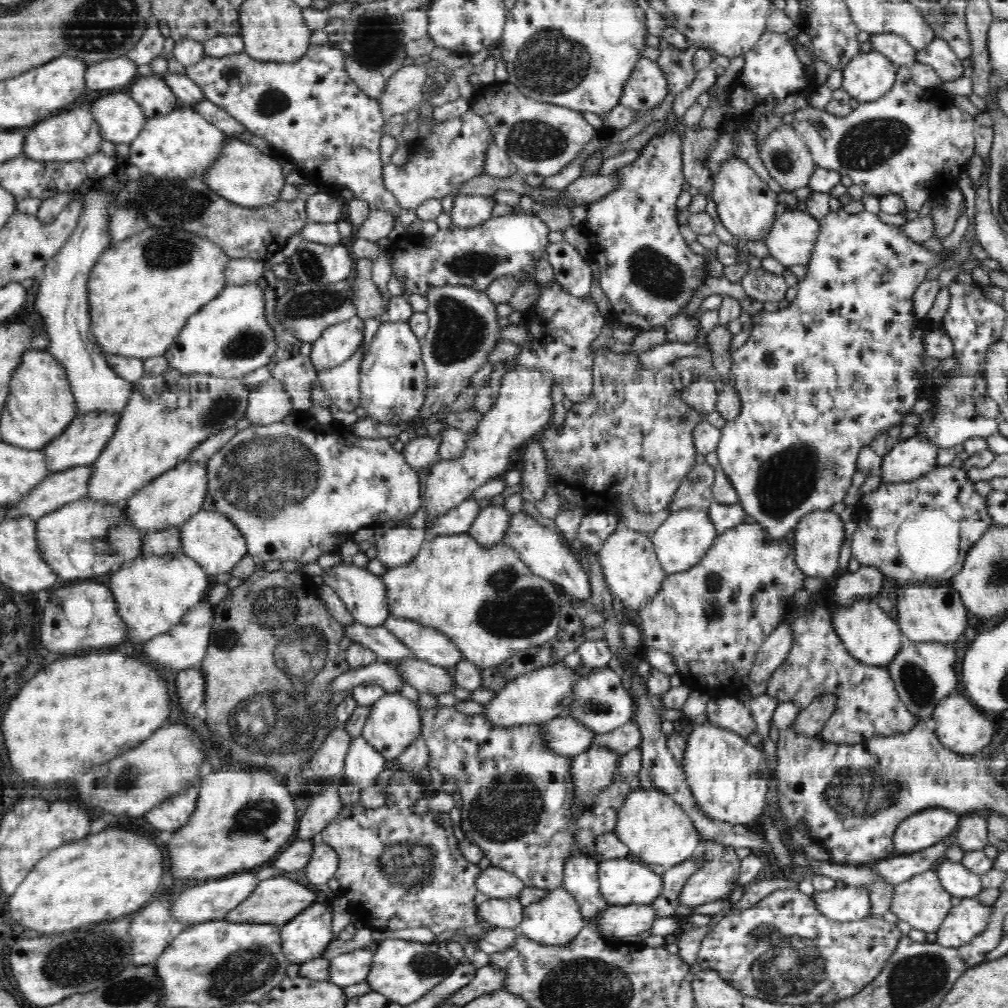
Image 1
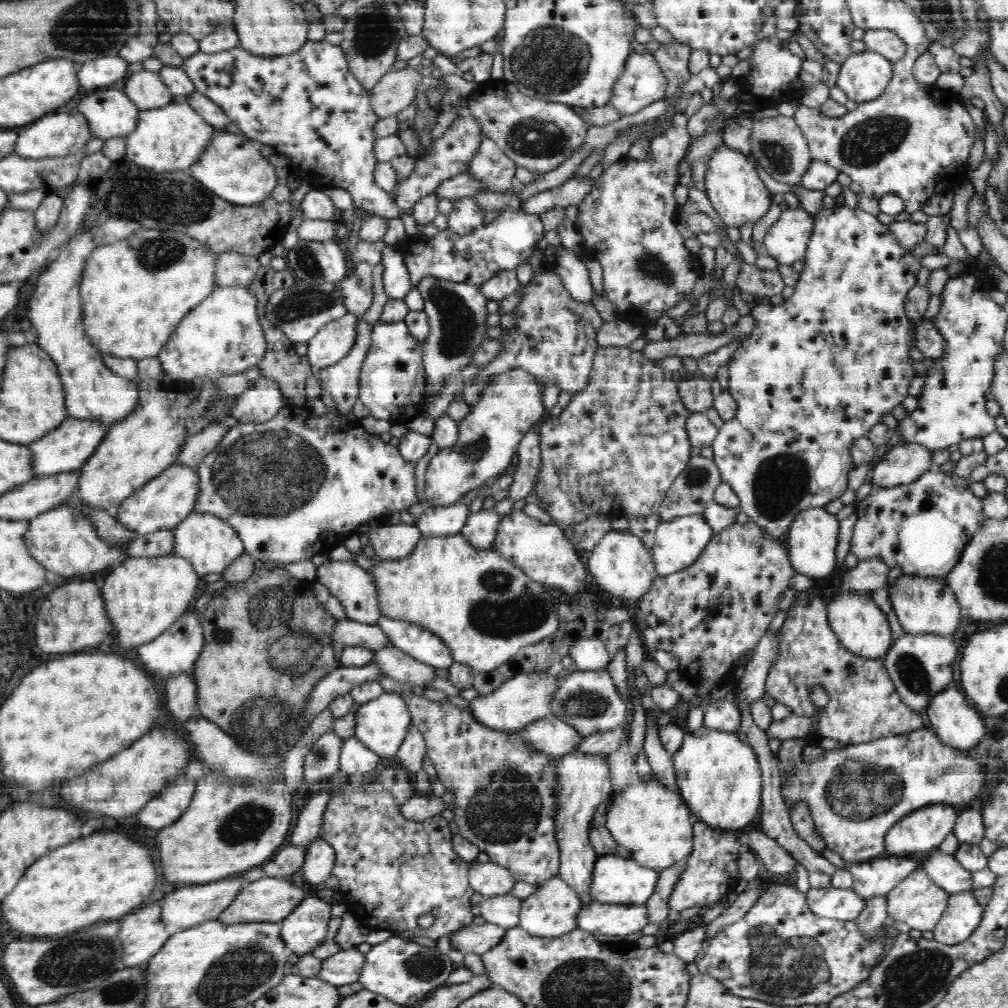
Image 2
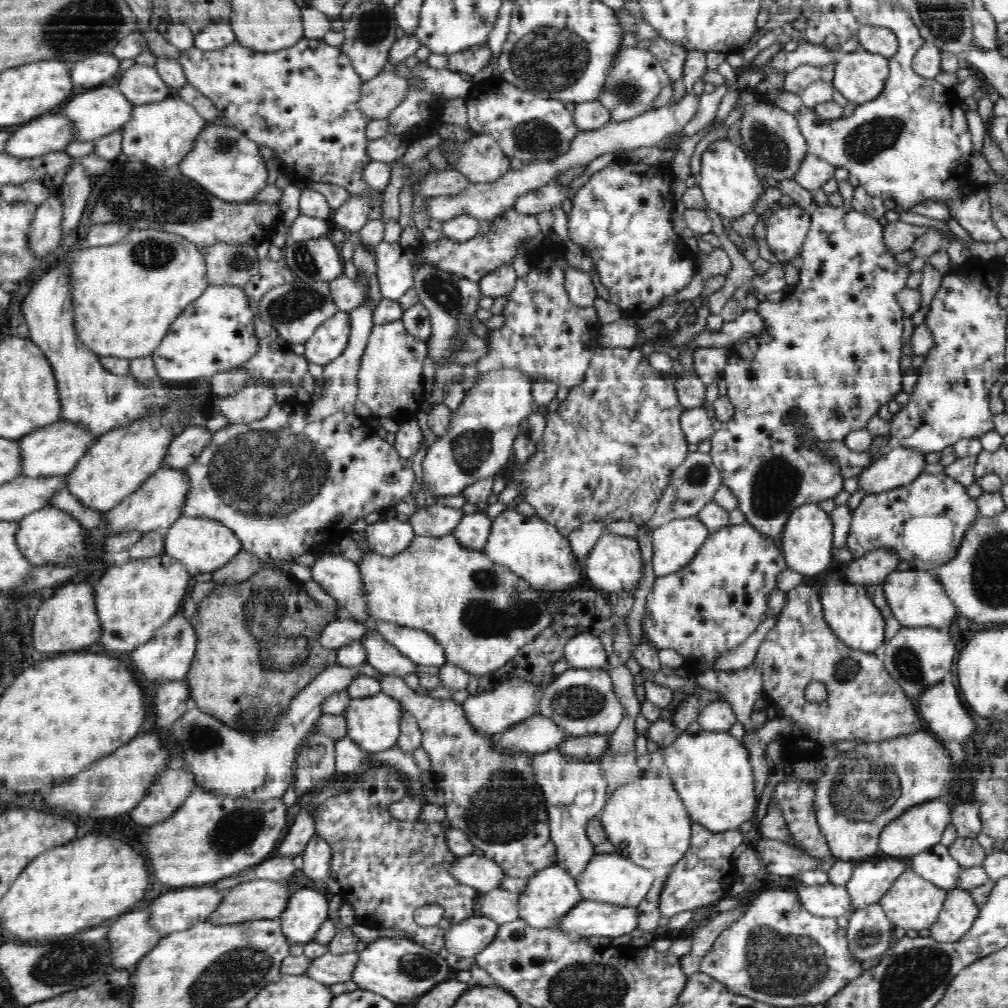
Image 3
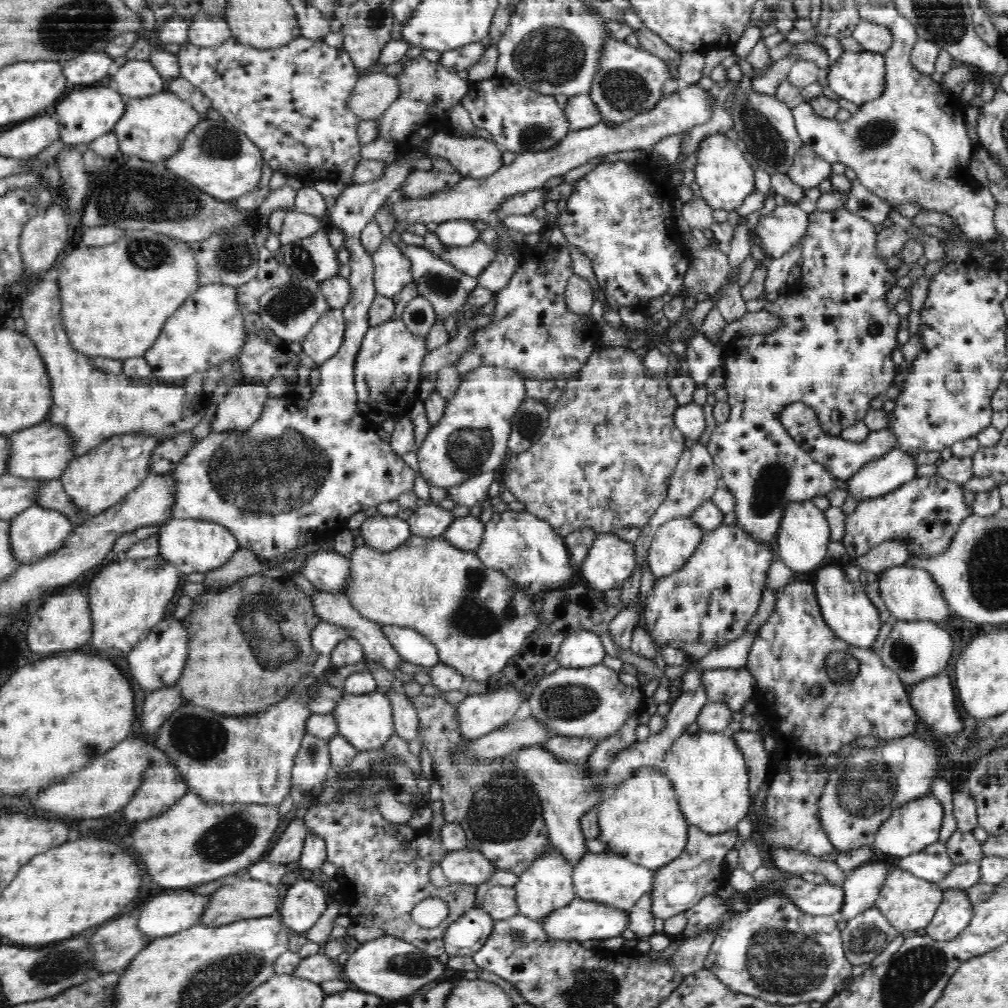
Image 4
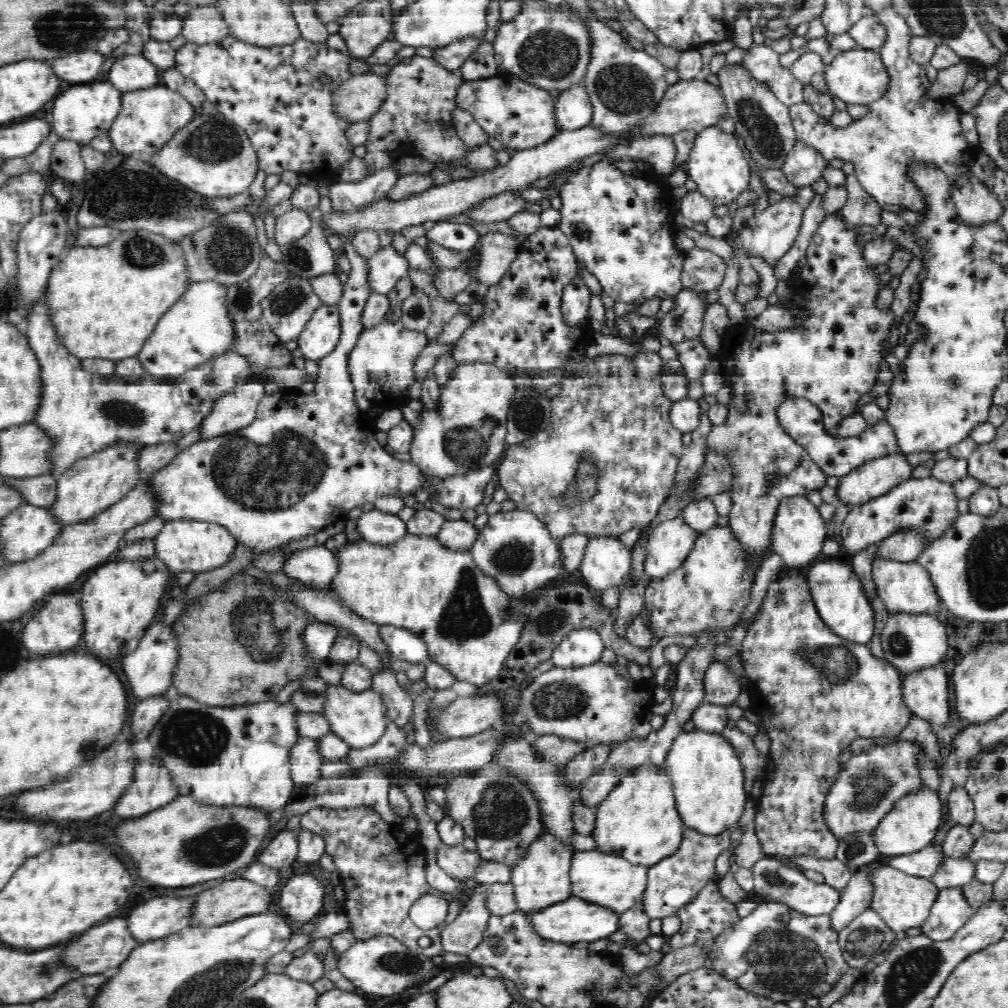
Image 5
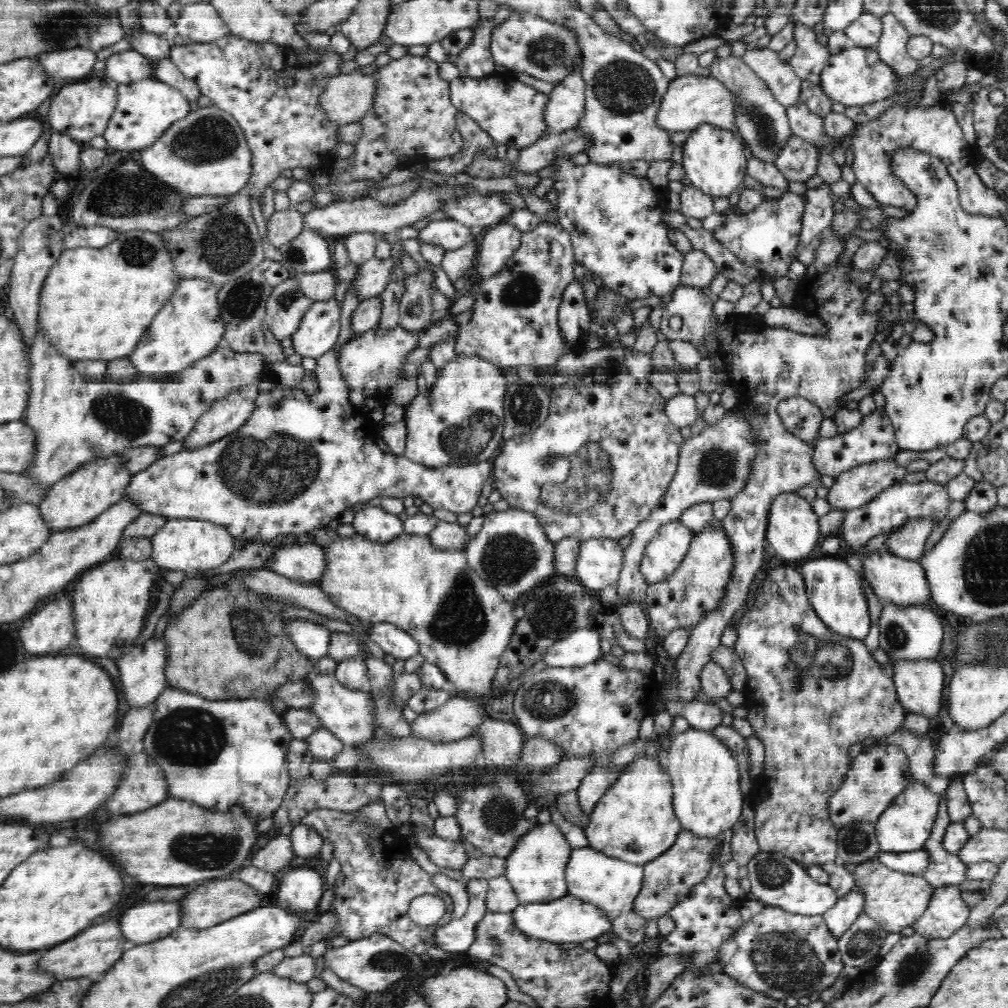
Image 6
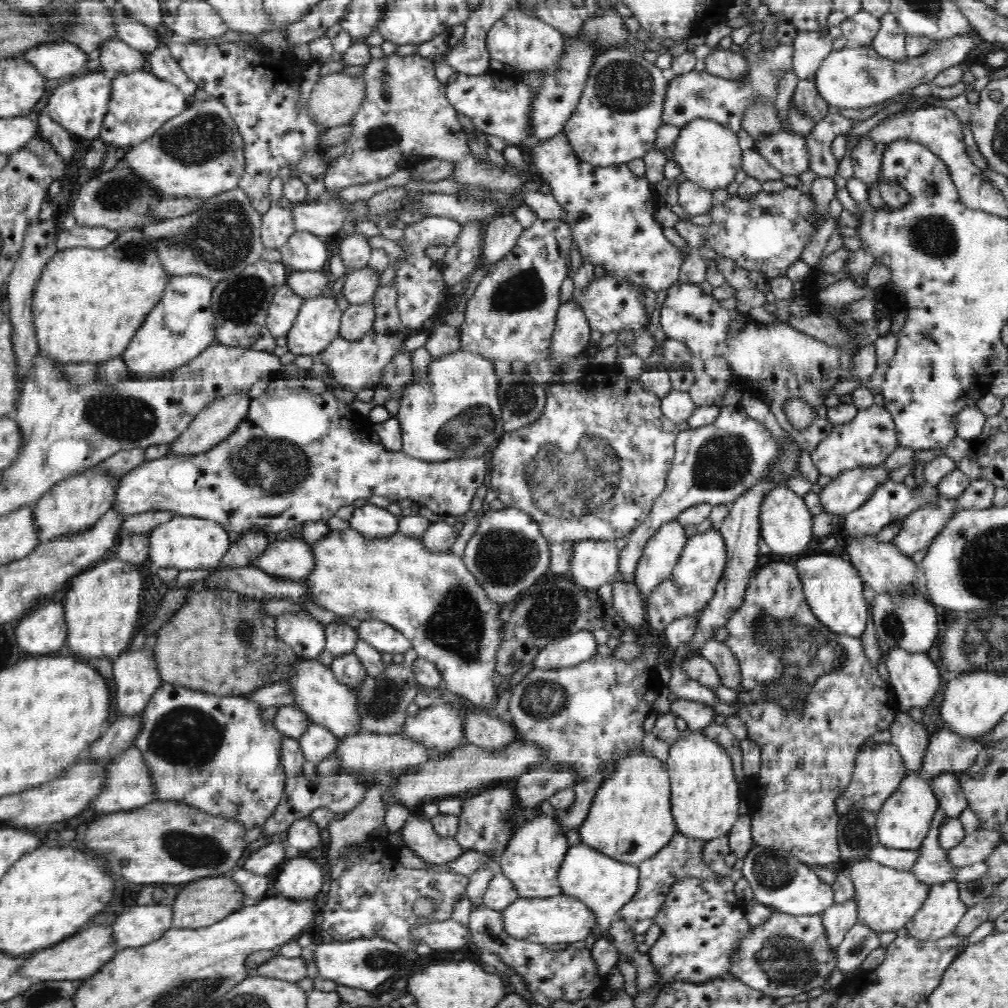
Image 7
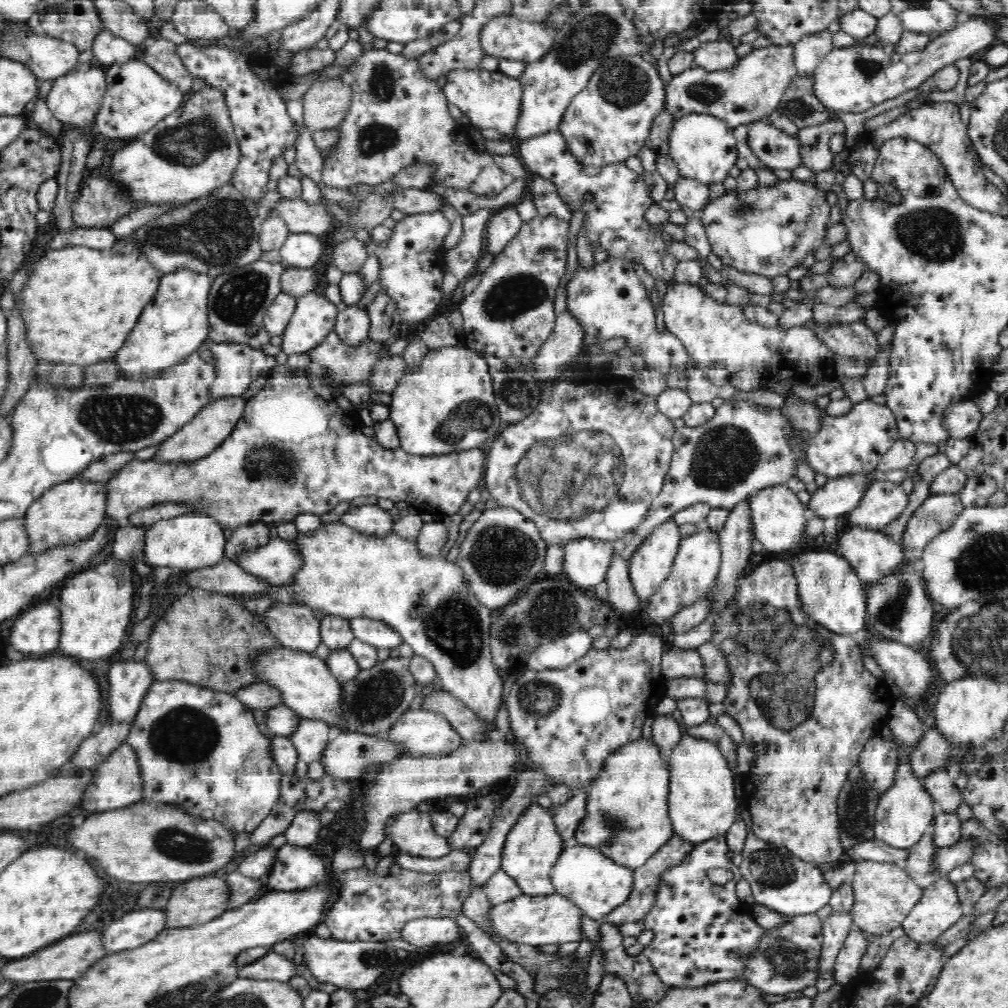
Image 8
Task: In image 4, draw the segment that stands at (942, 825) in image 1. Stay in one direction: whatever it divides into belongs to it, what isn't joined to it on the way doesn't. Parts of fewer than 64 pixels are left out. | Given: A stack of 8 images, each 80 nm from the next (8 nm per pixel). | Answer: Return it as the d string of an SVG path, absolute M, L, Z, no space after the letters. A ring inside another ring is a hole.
M926 794L917 801L909 802L902 805L896 812L882 823L880 829L875 834L873 848L880 853L905 857L909 854L923 851L927 846L938 842L940 826L942 826L942 818L944 818L944 808L932 794Z

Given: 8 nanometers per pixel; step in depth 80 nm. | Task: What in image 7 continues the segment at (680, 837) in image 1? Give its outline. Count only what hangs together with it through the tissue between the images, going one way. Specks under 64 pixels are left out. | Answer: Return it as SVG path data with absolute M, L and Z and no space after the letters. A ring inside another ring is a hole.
M636 748L634 751L628 753L624 758L615 761L612 768L611 775L607 778L606 782L602 785L602 788L596 793L596 797L592 799L592 804L588 813L588 816L584 819L584 822L577 829L582 844L591 846L594 850L605 854L610 858L617 859L618 862L630 863L631 865L638 866L642 861L652 858L660 849L664 848L672 840L672 837L677 833L677 823L673 819L671 811L671 780L664 763L658 758L649 753L645 754L641 748Z

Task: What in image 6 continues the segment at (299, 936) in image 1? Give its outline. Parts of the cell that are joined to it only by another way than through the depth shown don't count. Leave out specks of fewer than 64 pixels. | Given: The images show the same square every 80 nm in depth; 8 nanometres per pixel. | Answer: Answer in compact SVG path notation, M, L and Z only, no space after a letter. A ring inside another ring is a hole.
M288 867L279 876L276 903L290 910L308 912L316 908L326 887L317 868Z

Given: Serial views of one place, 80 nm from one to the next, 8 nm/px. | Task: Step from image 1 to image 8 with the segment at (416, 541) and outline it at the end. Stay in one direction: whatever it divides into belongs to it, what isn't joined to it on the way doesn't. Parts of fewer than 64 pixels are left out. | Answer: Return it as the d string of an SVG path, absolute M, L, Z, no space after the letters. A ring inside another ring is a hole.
M378 505L351 506L347 512L338 516L339 520L352 529L365 535L381 537L393 529L392 516Z

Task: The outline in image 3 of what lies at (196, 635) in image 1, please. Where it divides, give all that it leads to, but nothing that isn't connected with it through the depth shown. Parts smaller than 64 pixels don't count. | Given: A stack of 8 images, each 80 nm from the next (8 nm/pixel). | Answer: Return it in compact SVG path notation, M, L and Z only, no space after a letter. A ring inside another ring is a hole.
M177 614L166 625L162 625L148 642L142 643L132 651L130 658L134 668L137 668L138 673L142 674L150 684L162 685L172 680L183 681L192 666L196 643L197 636L190 619L186 619L183 614Z

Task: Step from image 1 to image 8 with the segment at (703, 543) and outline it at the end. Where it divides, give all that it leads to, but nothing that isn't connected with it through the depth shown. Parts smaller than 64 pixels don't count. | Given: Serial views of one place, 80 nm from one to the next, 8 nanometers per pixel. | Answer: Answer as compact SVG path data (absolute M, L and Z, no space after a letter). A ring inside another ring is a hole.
M666 521L658 525L643 542L642 550L629 558L630 580L635 595L644 602L654 596L656 589L670 574L676 549L682 540L678 524Z

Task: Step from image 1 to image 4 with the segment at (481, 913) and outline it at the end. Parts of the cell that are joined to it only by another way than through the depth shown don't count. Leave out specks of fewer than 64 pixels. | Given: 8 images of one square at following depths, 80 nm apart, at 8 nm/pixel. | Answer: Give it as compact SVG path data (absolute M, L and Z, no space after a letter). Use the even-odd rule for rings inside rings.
M489 885L489 888L482 899L481 908L495 921L505 921L506 918L518 914L514 887L502 885Z

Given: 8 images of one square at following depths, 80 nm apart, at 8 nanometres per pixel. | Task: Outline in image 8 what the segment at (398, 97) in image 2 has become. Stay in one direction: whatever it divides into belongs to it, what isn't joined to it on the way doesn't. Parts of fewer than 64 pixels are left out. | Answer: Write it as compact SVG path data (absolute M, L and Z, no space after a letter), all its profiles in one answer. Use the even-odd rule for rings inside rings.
M341 78L318 79L309 87L302 97L303 121L311 131L337 128L344 121L349 106L353 102L353 89L346 86Z

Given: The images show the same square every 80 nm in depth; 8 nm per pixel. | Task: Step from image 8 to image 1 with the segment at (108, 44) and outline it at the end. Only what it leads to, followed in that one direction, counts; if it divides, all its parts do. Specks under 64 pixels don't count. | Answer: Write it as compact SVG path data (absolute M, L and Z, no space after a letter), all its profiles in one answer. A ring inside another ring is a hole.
M156 74L139 75L128 93L145 111L146 118L165 115L181 105L164 79Z

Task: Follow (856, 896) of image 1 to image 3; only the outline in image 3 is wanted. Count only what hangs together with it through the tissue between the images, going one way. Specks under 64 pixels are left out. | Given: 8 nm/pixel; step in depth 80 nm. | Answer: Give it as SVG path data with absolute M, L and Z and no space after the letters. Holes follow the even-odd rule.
M797 882L794 891L799 895L801 905L814 916L836 919L838 916L846 915L850 918L856 910L847 888L834 885L832 882L810 886Z

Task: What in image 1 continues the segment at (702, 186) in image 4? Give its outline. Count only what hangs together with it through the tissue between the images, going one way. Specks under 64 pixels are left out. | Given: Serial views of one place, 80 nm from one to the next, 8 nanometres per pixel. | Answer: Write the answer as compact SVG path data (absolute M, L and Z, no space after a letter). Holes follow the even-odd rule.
M730 160L721 170L721 174L712 180L712 202L716 204L718 211L716 219L720 220L733 236L758 240L758 236L764 236L766 232L773 230L772 224L776 224L778 220L776 208L779 203L776 194L768 190L768 184L760 180L746 161Z

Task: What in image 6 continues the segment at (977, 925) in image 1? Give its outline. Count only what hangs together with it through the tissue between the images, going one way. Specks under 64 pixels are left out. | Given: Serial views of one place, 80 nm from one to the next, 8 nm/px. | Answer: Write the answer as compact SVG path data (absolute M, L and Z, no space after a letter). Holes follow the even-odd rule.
M959 885L935 887L924 913L912 924L915 934L926 939L950 938L965 926L971 906L964 902Z

